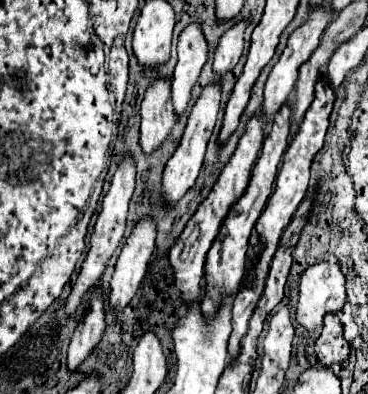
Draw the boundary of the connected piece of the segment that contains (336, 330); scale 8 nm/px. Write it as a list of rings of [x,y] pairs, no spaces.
[[[337,313],[325,315],[323,331],[315,341],[315,353],[321,361],[321,365],[329,367],[333,363],[345,363],[349,357],[349,343],[343,337],[343,325],[339,321]]]

